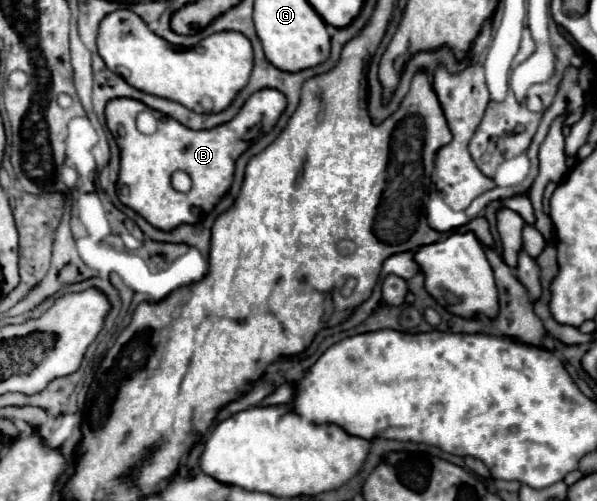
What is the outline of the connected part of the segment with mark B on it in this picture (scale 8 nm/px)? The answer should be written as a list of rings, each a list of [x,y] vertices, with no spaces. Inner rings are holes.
[[[262,88],[254,92],[240,112],[226,124],[210,130],[190,130],[170,116],[150,110],[146,104],[134,98],[114,98],[106,104],[106,122],[120,146],[120,178],[118,198],[128,208],[136,210],[152,226],[160,230],[174,230],[180,224],[196,224],[196,210],[208,212],[228,192],[234,174],[236,158],[250,146],[248,134],[260,126],[262,118],[280,118],[286,108],[286,98],[274,88]],[[142,110],[150,110],[158,118],[154,134],[146,136],[136,128],[136,116]],[[176,170],[184,170],[192,178],[188,192],[176,192],[170,178]]]

